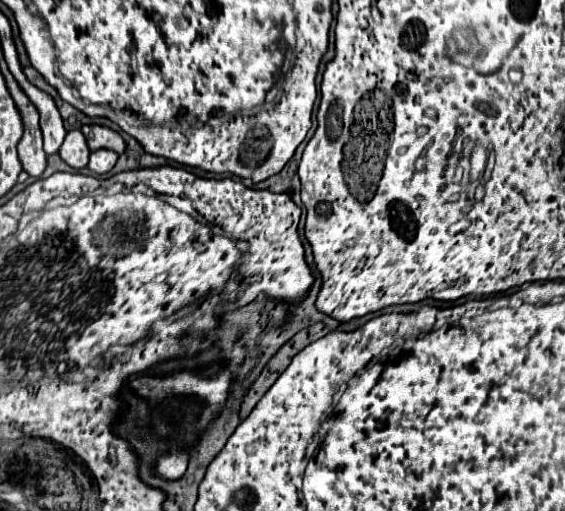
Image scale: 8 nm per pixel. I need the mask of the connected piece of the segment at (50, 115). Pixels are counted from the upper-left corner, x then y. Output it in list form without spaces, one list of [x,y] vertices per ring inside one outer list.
[[[24,73],[18,75],[18,85],[20,89],[24,89],[24,93],[28,95],[28,99],[32,101],[32,105],[38,109],[40,113],[40,127],[42,127],[42,135],[44,135],[44,151],[46,155],[54,155],[58,153],[64,137],[66,137],[66,129],[62,123],[62,117],[52,101],[50,95],[46,95],[44,91],[36,89],[32,83],[28,83],[28,79],[24,77]]]

